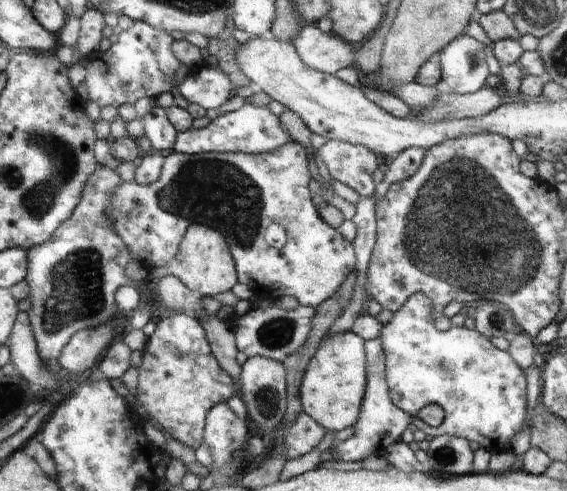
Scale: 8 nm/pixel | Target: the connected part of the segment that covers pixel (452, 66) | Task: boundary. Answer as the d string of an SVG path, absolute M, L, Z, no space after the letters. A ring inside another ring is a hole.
M464 33L440 51L442 75L435 85L437 91L466 95L482 89L489 75L484 46L485 43Z

